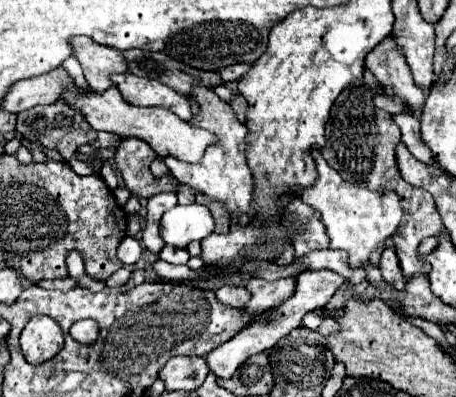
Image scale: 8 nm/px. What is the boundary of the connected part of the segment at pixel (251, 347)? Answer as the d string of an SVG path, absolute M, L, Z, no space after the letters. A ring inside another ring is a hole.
M305 271L297 277L297 291L291 299L287 299L281 307L269 311L271 317L263 323L253 323L249 327L245 327L243 331L239 331L233 339L221 343L217 349L213 349L209 355L207 355L207 365L209 369L215 373L215 377L219 379L229 379L233 377L233 373L237 371L237 367L249 359L251 355L257 355L257 353L263 353L265 349L271 349L273 345L277 345L277 341L281 337L285 337L291 329L295 327L301 327L301 321L303 321L303 315L309 313L309 311L315 311L315 309L323 309L329 299L335 295L335 291L345 283L345 279L333 271Z

